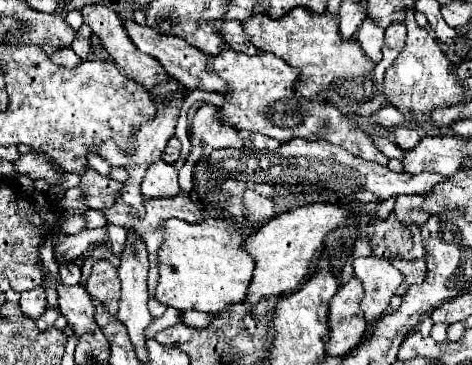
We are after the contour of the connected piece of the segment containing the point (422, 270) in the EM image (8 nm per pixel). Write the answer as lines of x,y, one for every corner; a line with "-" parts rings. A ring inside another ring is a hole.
393,257
393,259
389,259
389,263
395,269
399,269
405,277
403,285
397,289
397,295
403,295
411,285
419,285
425,279
425,273
427,273
425,259
399,259
399,257

